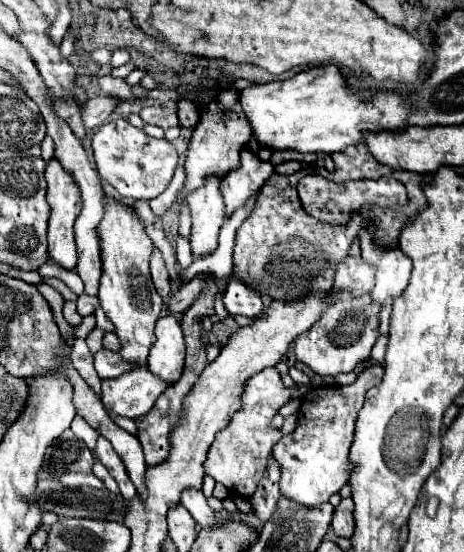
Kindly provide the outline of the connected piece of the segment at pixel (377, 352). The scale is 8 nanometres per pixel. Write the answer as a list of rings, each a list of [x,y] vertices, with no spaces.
[[[389,335],[379,336],[377,342],[372,348],[371,357],[375,358],[376,362],[380,362],[384,360],[387,343],[388,343]]]

